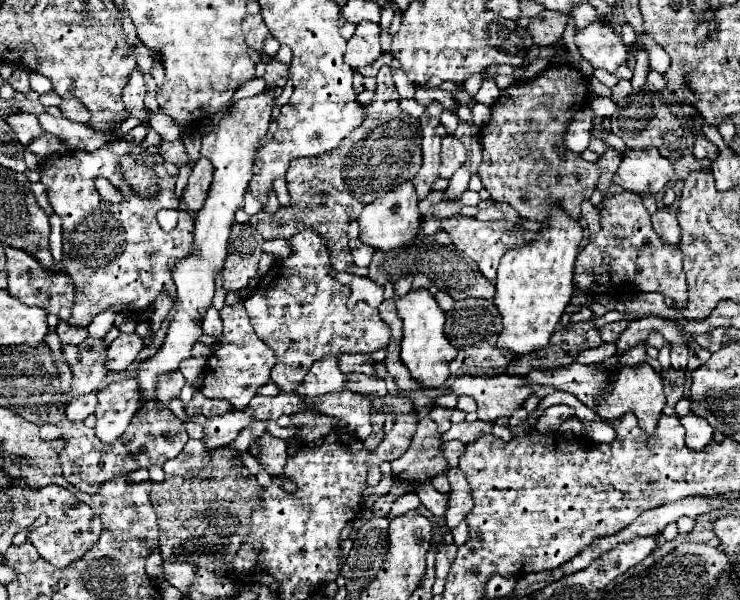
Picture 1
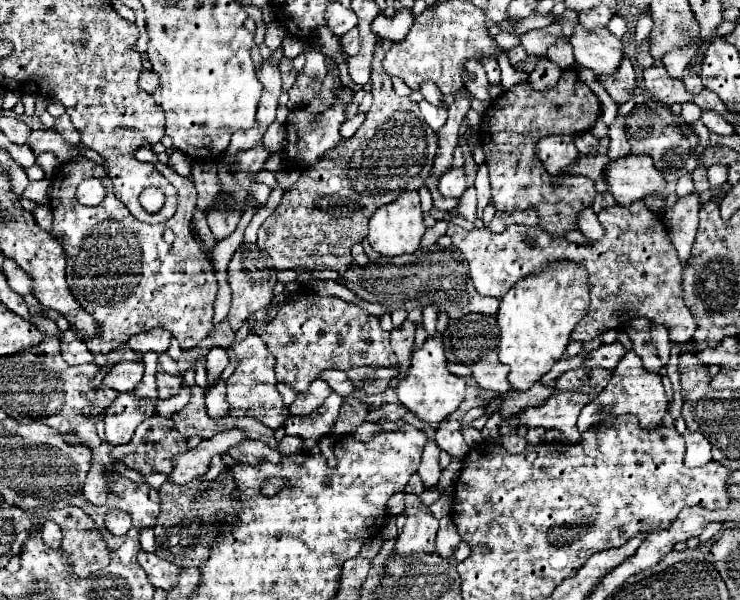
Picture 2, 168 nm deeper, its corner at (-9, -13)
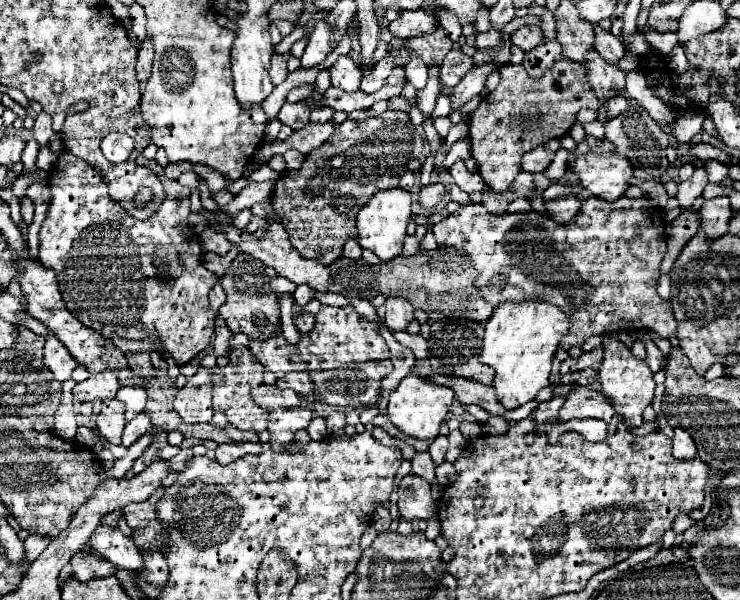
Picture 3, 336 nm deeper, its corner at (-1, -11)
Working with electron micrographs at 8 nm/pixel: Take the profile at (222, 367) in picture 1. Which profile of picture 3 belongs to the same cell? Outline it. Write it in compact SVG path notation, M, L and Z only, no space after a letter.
M248 348L242 350L232 350L230 354L228 366L226 368L212 369L212 408L218 412L224 412L228 422L234 424L240 430L254 430L254 432L262 432L266 430L268 424L268 410L264 410L262 406L258 406L252 398L252 390L258 388L260 384L264 384L264 372L266 368L254 358L254 354Z

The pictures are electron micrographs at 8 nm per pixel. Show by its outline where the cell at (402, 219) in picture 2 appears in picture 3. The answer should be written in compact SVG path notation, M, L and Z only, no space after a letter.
M392 188L392 190L378 190L368 204L362 206L362 210L356 216L356 226L358 226L358 244L362 248L372 250L382 262L396 258L402 254L404 238L406 238L406 226L412 216L410 212L410 192L404 188Z

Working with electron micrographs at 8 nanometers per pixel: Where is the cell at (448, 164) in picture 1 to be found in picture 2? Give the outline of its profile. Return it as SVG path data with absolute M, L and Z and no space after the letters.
M464 168L448 170L448 172L438 180L438 192L440 192L444 198L460 198L464 190L466 190L466 174L464 174Z

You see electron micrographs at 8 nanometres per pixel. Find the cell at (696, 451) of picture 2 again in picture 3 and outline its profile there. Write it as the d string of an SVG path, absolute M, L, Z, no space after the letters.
M676 428L674 430L674 446L672 446L672 454L678 460L690 460L696 458L696 444L692 440L692 436L684 430L684 428Z

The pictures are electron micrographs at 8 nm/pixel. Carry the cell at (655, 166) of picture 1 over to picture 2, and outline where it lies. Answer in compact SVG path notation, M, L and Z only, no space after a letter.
M628 154L604 166L604 178L610 194L620 206L630 206L648 194L660 194L666 188L662 172L654 168L650 156Z

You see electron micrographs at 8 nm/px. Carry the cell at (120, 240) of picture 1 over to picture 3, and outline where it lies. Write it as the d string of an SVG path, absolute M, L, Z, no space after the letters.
M62 150L60 158L58 158L58 164L56 168L48 174L48 188L52 192L52 202L48 206L48 212L46 212L46 218L40 226L40 248L38 248L38 254L40 254L40 260L42 264L46 264L48 268L56 270L56 278L58 278L58 286L60 286L60 294L66 302L66 308L86 326L94 328L96 332L100 332L104 338L114 338L114 336L120 336L120 338L132 338L132 340L140 340L140 338L146 338L148 334L152 334L154 330L160 332L162 336L162 342L166 346L166 352L172 354L172 358L178 362L178 364L186 364L190 362L200 350L208 348L210 344L210 338L214 334L214 318L216 314L212 312L210 316L210 306L208 306L208 292L210 288L216 284L216 274L210 272L206 266L202 266L202 248L200 248L200 242L198 242L198 236L192 234L190 226L188 226L188 214L190 214L190 206L188 206L188 196L190 196L190 190L186 186L180 186L176 182L176 188L174 188L174 182L162 178L164 186L166 186L166 200L164 204L160 206L158 214L150 220L134 220L130 216L126 216L126 212L108 196L108 188L106 188L106 182L102 180L102 176L98 176L98 172L94 172L94 168L90 168L90 164L86 164L82 158L76 158L74 154Z

